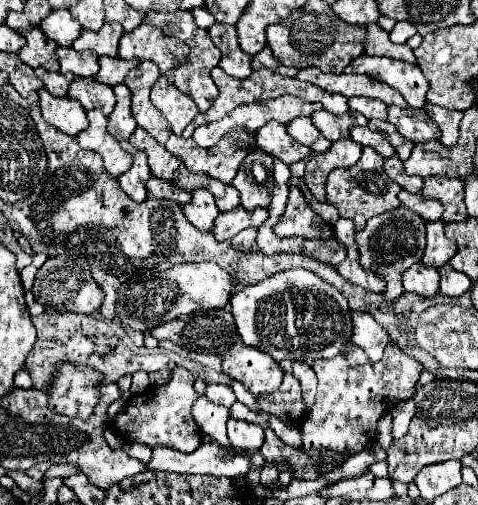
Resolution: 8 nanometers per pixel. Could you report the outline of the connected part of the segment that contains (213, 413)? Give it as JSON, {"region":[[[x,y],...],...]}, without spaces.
{"region":[[[200,396],[194,402],[192,408],[192,416],[194,422],[200,426],[200,431],[208,436],[212,436],[216,442],[220,442],[222,446],[230,446],[227,436],[227,422],[230,418],[229,409],[224,406],[216,405],[210,400],[206,400],[204,396]]]}

